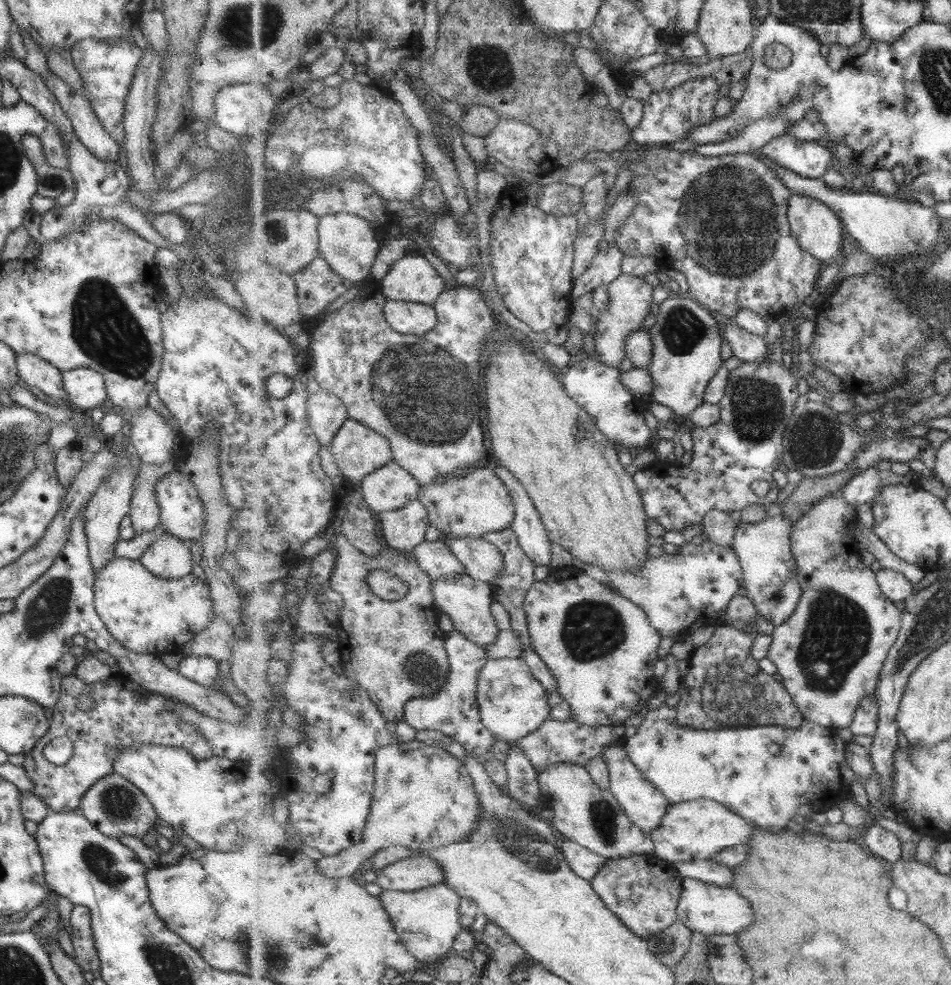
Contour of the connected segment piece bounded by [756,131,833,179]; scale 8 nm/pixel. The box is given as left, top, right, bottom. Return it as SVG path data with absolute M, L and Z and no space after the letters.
M789 132L772 138L765 147L756 154L769 160L776 161L779 165L807 178L820 179L831 168L831 155L833 150L823 142L802 141Z

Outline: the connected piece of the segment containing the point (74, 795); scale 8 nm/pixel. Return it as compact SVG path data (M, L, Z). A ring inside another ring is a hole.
M73 674L62 678L60 682L60 693L58 701L52 708L51 722L48 724L46 733L38 738L37 742L31 750L23 754L24 761L22 763L26 775L31 779L33 785L33 794L36 798L40 798L41 802L50 809L51 812L59 811L78 811L79 803L83 794L89 790L89 787L100 778L113 774L112 762L114 756L132 744L150 744L151 746L171 746L186 750L193 758L203 760L212 755L213 749L209 743L199 736L199 729L195 725L180 719L171 709L168 709L168 702L173 701L166 696L149 692L141 688L137 683L129 680L123 674L113 674L104 679L90 684L83 684ZM82 694L88 694L92 703L86 711L78 709L77 701ZM56 736L67 736L72 742L72 756L64 765L53 765L49 763L41 754L41 749Z

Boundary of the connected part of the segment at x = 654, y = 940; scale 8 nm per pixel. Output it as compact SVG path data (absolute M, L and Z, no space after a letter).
M677 920L661 933L648 939L649 947L663 964L675 969L693 942L692 932L683 922Z

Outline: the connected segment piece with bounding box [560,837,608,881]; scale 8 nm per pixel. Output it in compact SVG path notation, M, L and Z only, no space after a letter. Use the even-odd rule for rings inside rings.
M564 837L561 839L560 850L561 855L571 864L571 869L588 881L592 881L608 862L608 859L600 854Z

